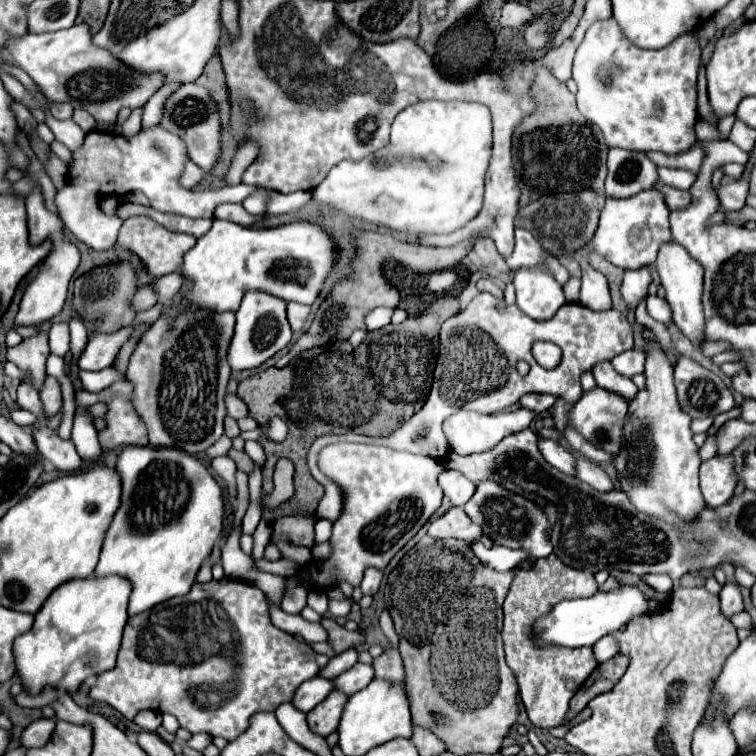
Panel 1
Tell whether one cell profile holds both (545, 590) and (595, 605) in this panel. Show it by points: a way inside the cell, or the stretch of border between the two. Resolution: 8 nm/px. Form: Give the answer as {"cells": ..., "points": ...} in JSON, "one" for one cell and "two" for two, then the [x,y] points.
{"cells":"two","points":[[533,640],[532,626],[535,624],[535,621],[538,621],[539,617],[544,617],[556,604],[564,600],[587,598],[598,592]]}

